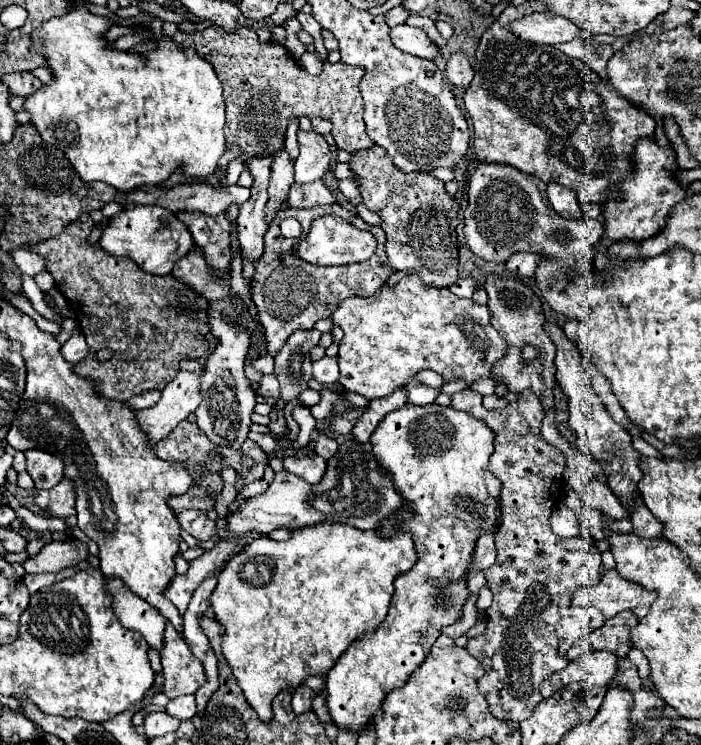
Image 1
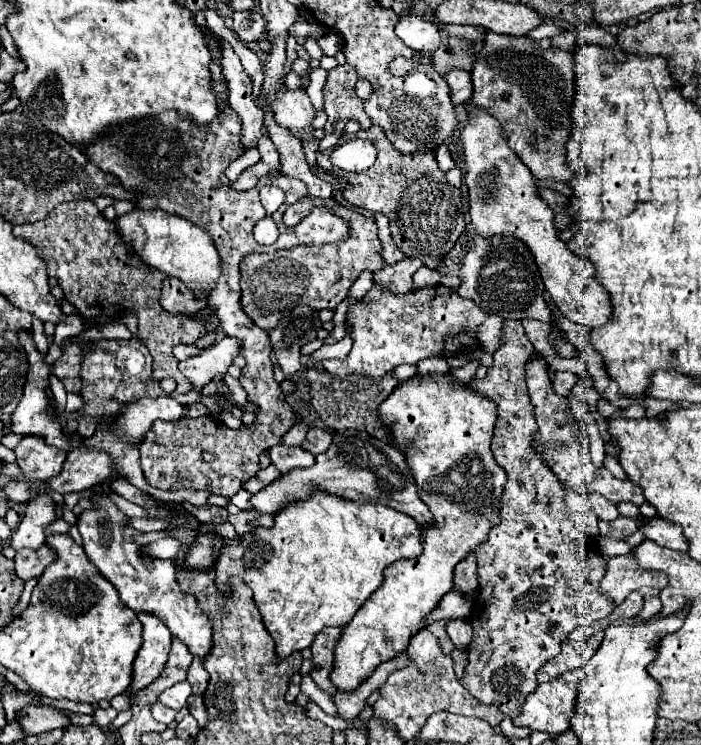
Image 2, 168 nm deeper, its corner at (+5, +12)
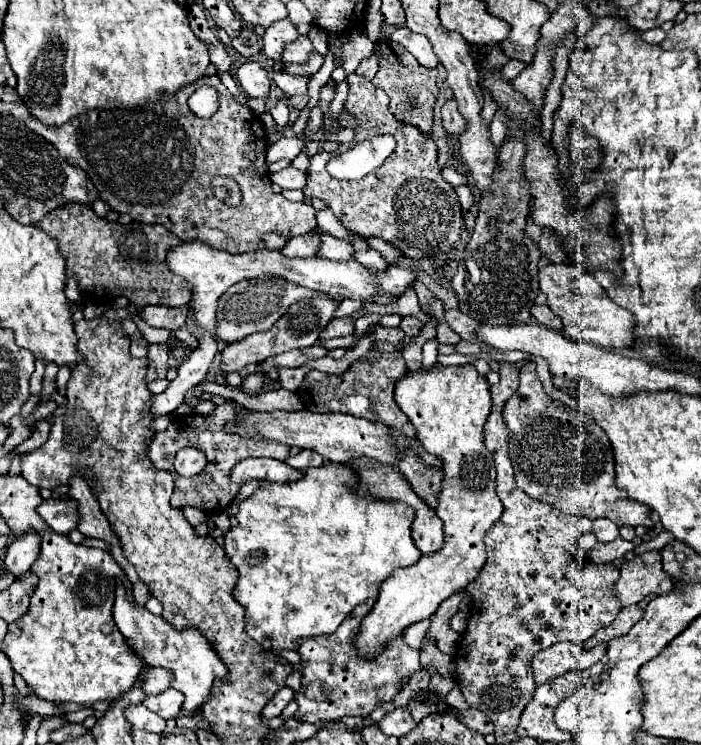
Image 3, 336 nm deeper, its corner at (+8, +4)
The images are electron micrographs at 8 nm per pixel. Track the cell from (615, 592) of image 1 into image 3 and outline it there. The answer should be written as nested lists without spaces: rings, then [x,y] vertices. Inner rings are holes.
[[[645,552],[643,556],[635,556],[635,560],[625,562],[619,568],[621,576],[615,582],[615,598],[623,604],[623,606],[631,606],[641,602],[647,594],[667,594],[673,588],[671,576],[667,572],[663,572],[661,568],[661,556],[659,552]]]

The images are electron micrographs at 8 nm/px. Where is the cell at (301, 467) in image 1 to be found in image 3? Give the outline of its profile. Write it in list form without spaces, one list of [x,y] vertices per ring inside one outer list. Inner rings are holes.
[[[245,458],[231,470],[231,478],[235,482],[247,482],[251,478],[267,480],[267,482],[295,482],[303,476],[303,470],[289,466],[287,462],[275,458]]]

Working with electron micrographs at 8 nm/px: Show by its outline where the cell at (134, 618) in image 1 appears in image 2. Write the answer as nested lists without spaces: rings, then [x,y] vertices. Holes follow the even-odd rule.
[[[138,616],[144,632],[142,632],[142,648],[134,660],[134,674],[132,674],[132,682],[128,686],[128,694],[130,698],[144,690],[146,686],[150,686],[164,670],[164,664],[168,660],[168,652],[170,652],[170,630],[156,618],[156,616]]]

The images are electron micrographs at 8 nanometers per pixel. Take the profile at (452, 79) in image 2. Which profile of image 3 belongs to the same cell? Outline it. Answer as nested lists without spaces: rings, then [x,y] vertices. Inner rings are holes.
[[[449,98],[449,100],[443,104],[441,116],[443,116],[443,128],[445,128],[449,134],[461,134],[461,132],[465,130],[465,120],[463,120],[463,116],[461,116],[459,110],[457,110],[455,98]]]

